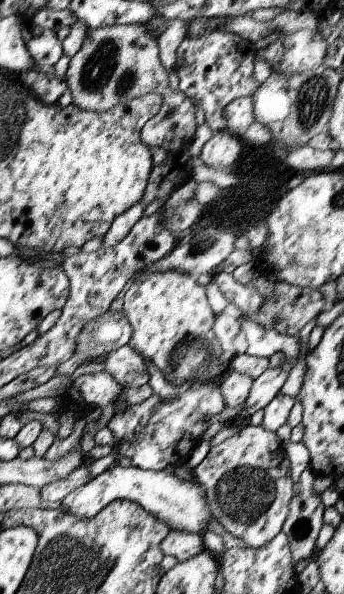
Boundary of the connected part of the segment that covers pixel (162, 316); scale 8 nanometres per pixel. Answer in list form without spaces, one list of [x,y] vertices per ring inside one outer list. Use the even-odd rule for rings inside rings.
[[[142,272],[135,275],[131,288],[125,292],[123,312],[127,317],[128,323],[132,326],[131,346],[135,352],[138,352],[145,360],[155,364],[165,375],[165,380],[176,386],[183,383],[207,381],[209,374],[213,376],[213,368],[219,368],[221,372],[221,362],[218,363],[218,357],[226,353],[222,349],[221,343],[213,332],[213,323],[216,314],[213,313],[206,288],[197,284],[198,277],[182,272]]]

